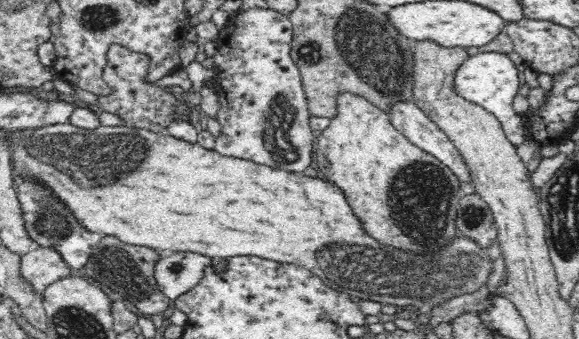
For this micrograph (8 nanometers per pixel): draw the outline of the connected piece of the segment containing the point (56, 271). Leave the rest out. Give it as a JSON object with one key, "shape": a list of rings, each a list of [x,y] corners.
{"shape":[[[37,246],[32,252],[21,256],[19,273],[31,283],[31,289],[42,296],[51,283],[69,276],[69,269],[55,250]]]}

